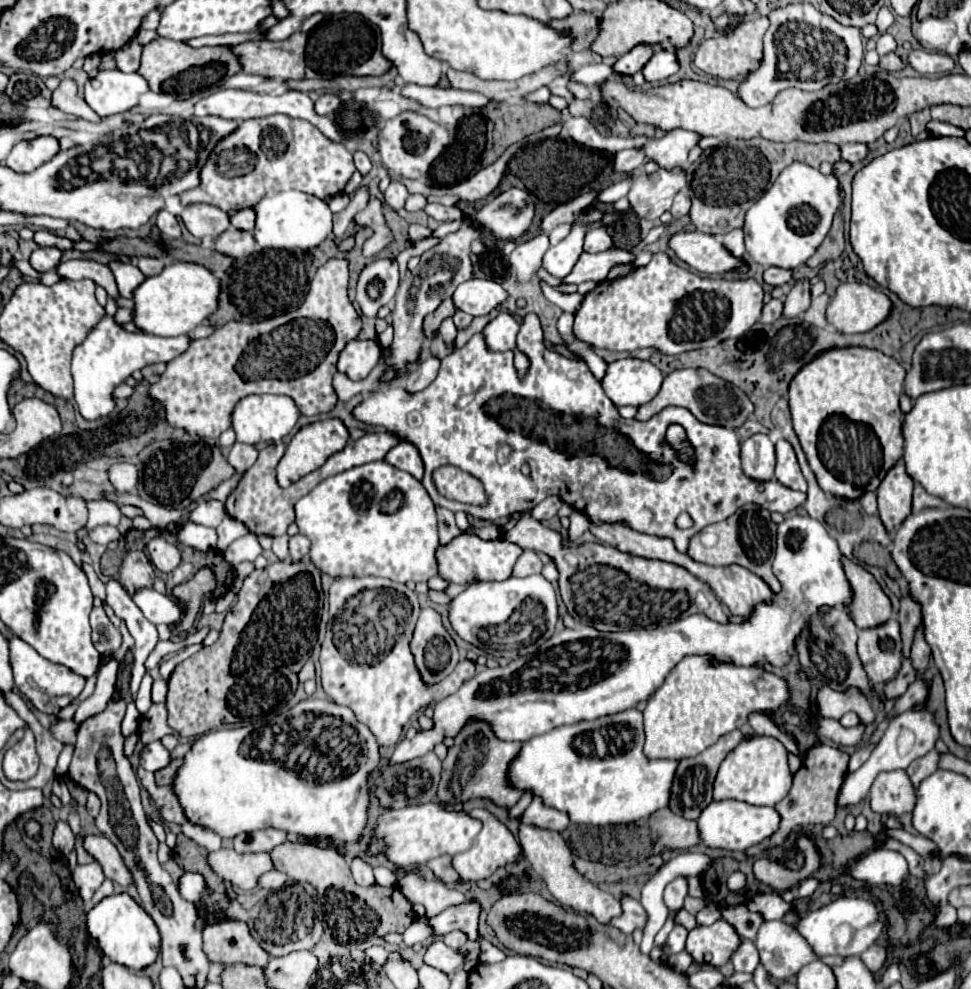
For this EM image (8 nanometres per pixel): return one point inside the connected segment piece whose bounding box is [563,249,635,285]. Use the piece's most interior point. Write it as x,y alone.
596,267

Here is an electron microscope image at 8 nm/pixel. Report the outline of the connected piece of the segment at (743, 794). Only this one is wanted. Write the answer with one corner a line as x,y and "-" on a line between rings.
755,737
735,747
735,751
731,751
731,755
727,755
727,759
721,763
715,779
713,799
715,801
735,799
745,801
749,805
775,807
791,789
791,781
793,775
787,763
787,749
781,745
781,741
773,737

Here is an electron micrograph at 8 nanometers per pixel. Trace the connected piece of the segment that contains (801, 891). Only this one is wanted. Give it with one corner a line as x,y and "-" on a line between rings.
809,877
809,879
805,879
805,881
801,881
801,883
797,885
797,895
799,895
799,897
809,897
809,895
817,889
817,885
819,885
819,881
813,879
813,877

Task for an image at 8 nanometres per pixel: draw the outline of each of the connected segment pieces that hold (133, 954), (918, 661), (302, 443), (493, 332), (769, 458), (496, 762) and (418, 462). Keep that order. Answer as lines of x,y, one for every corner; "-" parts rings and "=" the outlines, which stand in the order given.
127,893
111,895
111,897
105,897
101,903
97,903
87,913
87,931
93,939
97,939
99,947
111,961
125,965
129,969
135,969
135,971
145,969
159,955
161,937
159,937
157,925
147,915
147,911
139,903
135,903
=
919,625
915,631
915,639
913,639
913,647
911,647
911,659
913,659
913,665
917,669
917,677
923,677
923,671
931,659
931,647
925,641
923,625
=
325,419
325,421
317,421
317,423
311,423
303,429
299,429
297,435
287,445
283,459
279,461
277,483
281,487
289,487
291,483
299,481
301,477
309,475
311,471
319,469
333,453
339,453
347,445
347,439
349,439
349,433
339,419
=
501,311
485,329
487,335
487,347
493,351
509,351
515,349
515,335
519,331
519,323
515,317
507,311
=
751,435
741,443
741,461
743,471
747,477
755,481
769,481
773,479
775,469
775,445
773,441
763,435
=
481,719
467,721
457,733
453,747
449,747
449,753
443,761
443,775
437,793
441,803
457,803
459,799
467,801
475,797
487,797
501,807
513,807
523,795
523,791
509,783
509,765
517,759
521,747
521,741
501,741
499,737
495,737
491,725
=
399,443
399,447
393,447
387,453
387,463
395,465
401,471
411,473
415,479
423,479
423,459
413,443

